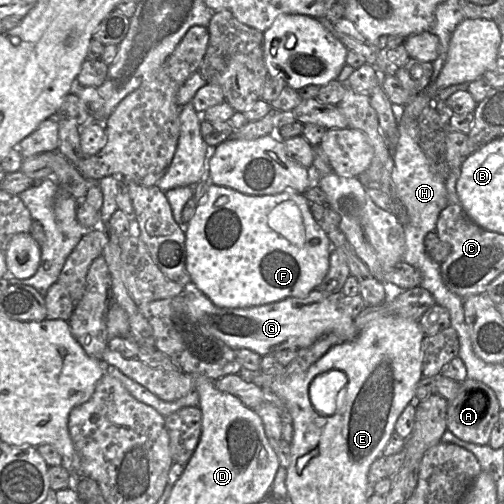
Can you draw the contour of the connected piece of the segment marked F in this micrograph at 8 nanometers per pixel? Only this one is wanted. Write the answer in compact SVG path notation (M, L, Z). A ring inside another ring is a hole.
M209 185L206 202L197 206L196 211L190 221L185 225L185 251L186 251L186 270L190 276L191 283L195 288L204 294L214 305L220 308L248 308L261 306L264 304L278 302L287 298L304 298L322 282L329 268L329 255L333 250L331 242L319 223L310 214L310 203L302 194L296 192L281 192L273 195L246 195L228 187ZM280 203L296 204L300 211L300 217L305 229L304 243L302 246L295 246L283 236L272 230L267 222L270 211ZM312 239L318 239L317 245L311 245Z

